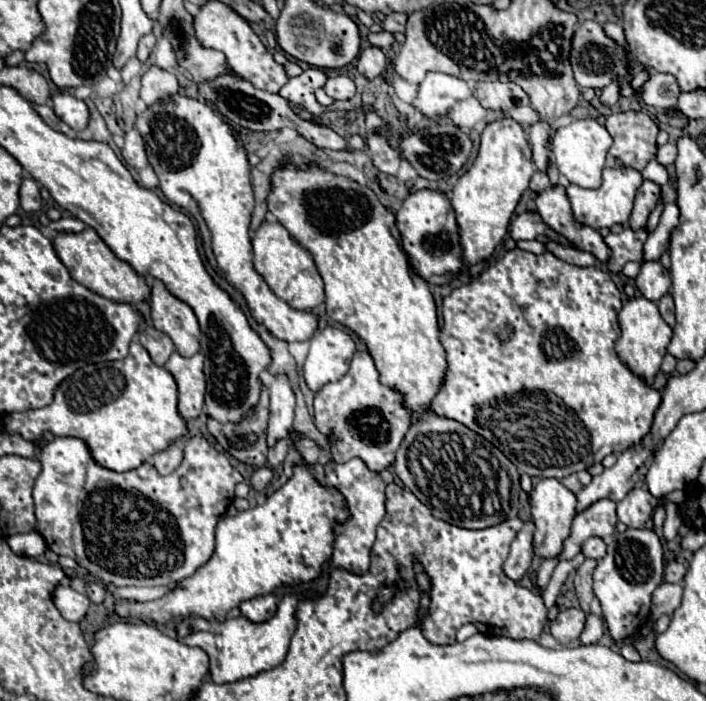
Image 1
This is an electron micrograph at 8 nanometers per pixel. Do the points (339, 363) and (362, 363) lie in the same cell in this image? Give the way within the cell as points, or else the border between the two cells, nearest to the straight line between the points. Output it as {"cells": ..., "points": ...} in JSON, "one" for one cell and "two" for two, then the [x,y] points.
{"cells":"two","points":[[315,394],[324,385],[335,383],[348,373],[354,353],[357,351]]}

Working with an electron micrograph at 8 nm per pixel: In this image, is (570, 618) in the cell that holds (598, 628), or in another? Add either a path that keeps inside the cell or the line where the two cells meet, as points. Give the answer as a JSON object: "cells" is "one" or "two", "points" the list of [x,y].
{"cells":"two","points":[[576,643],[577,640],[580,638],[582,631],[584,630],[587,614]]}

